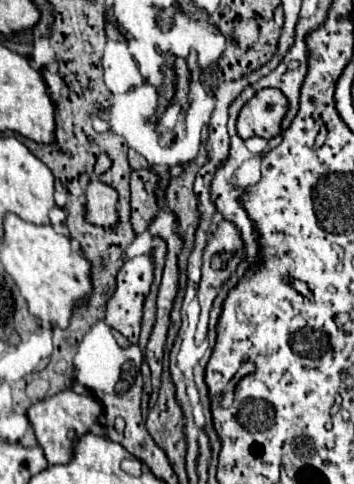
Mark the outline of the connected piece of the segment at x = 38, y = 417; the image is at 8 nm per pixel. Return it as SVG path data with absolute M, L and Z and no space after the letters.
M62 390L50 398L32 404L28 408L28 420L34 428L36 440L42 446L48 464L66 464L70 460L70 448L72 448L72 438L68 436L68 430L74 430L76 436L84 434L100 412L102 406L98 400L94 400L92 396L76 394L74 390Z

